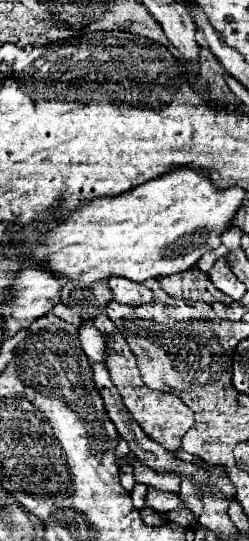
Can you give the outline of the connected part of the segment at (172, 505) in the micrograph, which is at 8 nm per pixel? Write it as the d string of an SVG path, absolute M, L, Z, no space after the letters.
M148 489L148 495L146 495L146 505L152 507L154 511L158 513L168 513L168 511L174 511L176 507L180 507L180 499L178 495L174 493L164 493L164 491L156 491L156 489Z

